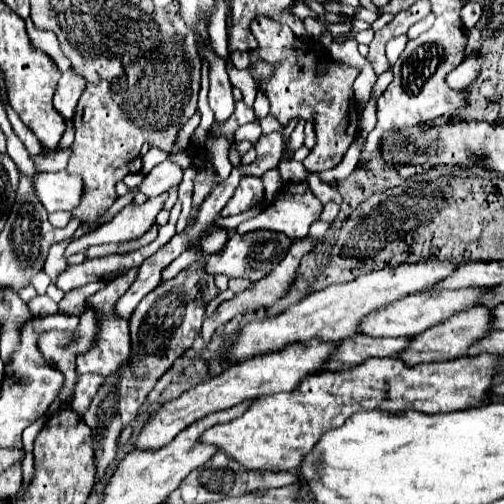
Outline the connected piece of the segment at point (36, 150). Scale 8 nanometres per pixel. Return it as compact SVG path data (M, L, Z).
M3 98L3 106L5 106L7 118L9 118L9 122L11 122L11 126L13 126L15 134L17 134L17 136L19 136L19 140L25 144L27 152L29 152L29 154L43 154L43 148L39 146L39 142L37 142L35 134L31 134L31 130L27 130L27 126L23 126L23 122L19 120L19 114L11 108L11 104L9 104L9 100L7 100L7 98Z

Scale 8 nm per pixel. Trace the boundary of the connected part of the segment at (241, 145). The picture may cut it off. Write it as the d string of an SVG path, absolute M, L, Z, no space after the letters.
M248 141L233 143L229 151L229 160L232 165L239 166L241 164L242 156L253 147L253 144Z

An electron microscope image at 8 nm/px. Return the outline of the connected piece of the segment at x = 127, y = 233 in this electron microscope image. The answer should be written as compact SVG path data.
M168 191L155 196L155 198L149 198L143 206L137 206L137 204L125 206L111 222L107 222L105 226L101 226L93 234L87 234L79 240L73 240L67 246L65 256L77 252L75 246L81 246L81 252L83 252L87 246L93 246L93 244L109 244L109 242L117 244L123 240L143 236L151 228L151 224L155 222L157 214L163 210L163 202L167 200L167 197Z

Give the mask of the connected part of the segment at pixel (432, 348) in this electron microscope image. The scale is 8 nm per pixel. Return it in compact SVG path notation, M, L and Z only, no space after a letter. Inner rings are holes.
M475 306L463 314L455 314L455 318L449 318L447 322L441 322L439 326L433 326L431 330L425 330L423 334L415 336L415 342L411 342L409 350L403 352L403 360L411 364L419 362L441 362L441 360L455 360L461 356L467 356L467 350L485 338L493 330L493 314L491 308L485 306Z

